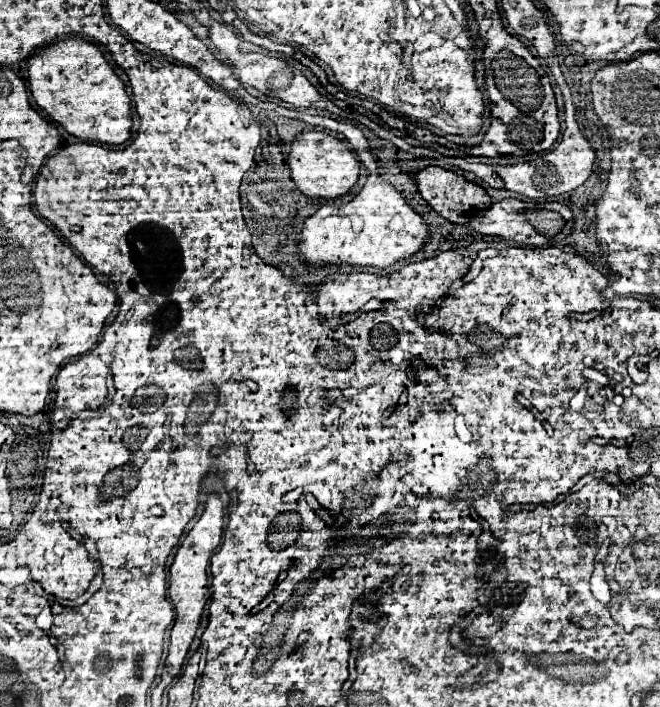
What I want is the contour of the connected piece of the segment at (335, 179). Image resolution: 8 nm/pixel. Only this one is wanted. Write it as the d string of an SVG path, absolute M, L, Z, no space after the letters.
M304 131L300 133L290 151L290 177L296 181L298 189L308 197L336 199L358 181L360 165L356 153L348 147L344 139L332 137L324 131Z

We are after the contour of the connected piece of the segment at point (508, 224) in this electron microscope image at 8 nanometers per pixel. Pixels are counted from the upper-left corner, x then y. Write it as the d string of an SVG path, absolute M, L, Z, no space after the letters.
M502 199L498 203L492 203L486 211L480 211L480 221L470 219L468 227L482 235L494 235L510 243L542 247L548 243L548 237L536 233L534 227L522 217L522 211L532 207L536 205L518 199Z

